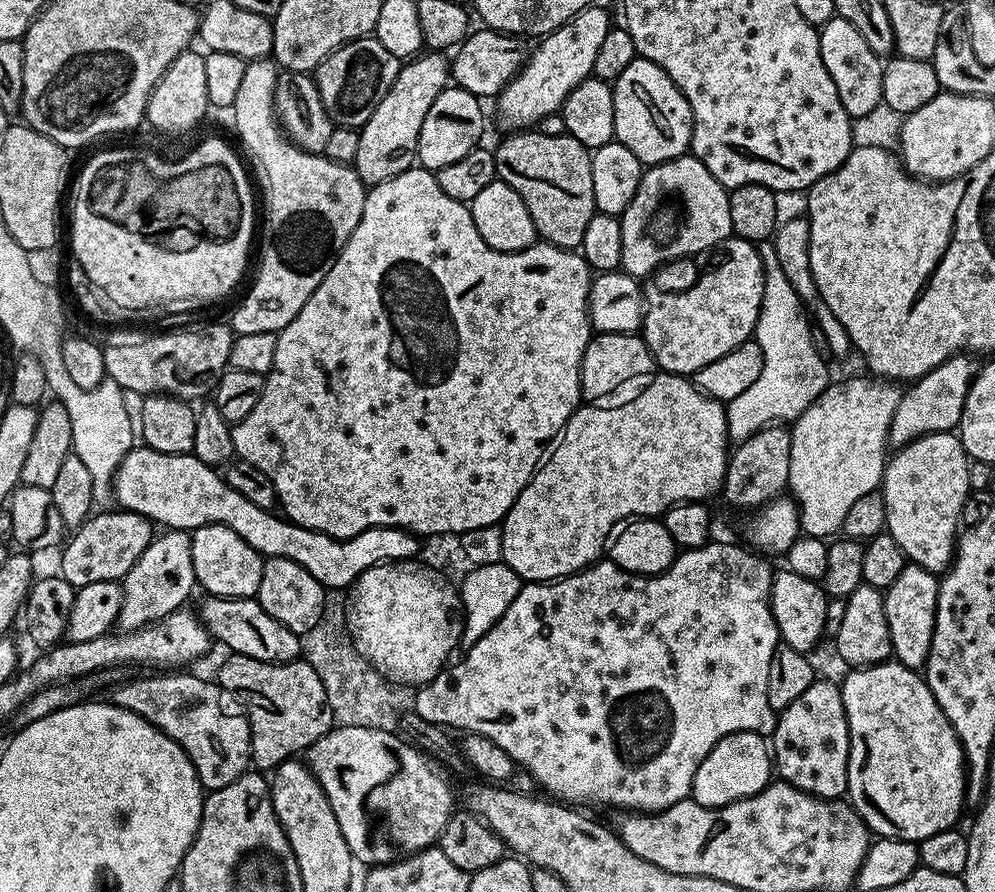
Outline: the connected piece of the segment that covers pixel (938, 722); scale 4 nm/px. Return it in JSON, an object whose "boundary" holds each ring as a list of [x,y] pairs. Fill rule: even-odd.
{"boundary":[[[885,662],[882,664],[869,664],[867,668],[858,668],[849,671],[844,684],[839,685],[844,703],[844,713],[848,719],[848,791],[847,799],[852,808],[864,819],[864,824],[869,833],[886,840],[911,840],[919,842],[930,838],[930,834],[938,834],[947,828],[956,828],[956,819],[960,811],[966,808],[966,765],[964,763],[964,751],[960,745],[958,734],[950,726],[946,714],[938,706],[934,694],[928,689],[927,679],[919,671],[907,668],[899,662]]]}

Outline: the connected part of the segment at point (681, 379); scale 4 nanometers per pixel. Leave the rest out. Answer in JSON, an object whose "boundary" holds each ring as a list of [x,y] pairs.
{"boundary":[[[660,370],[653,375],[652,380],[643,391],[633,396],[622,406],[603,408],[593,404],[584,404],[577,408],[575,414],[568,419],[568,425],[560,433],[554,447],[547,453],[546,459],[540,467],[536,469],[530,482],[522,490],[522,494],[518,494],[514,506],[510,506],[510,510],[504,516],[501,530],[502,560],[511,566],[524,582],[547,582],[559,580],[562,576],[573,576],[575,572],[580,572],[589,564],[594,564],[601,559],[606,548],[606,541],[613,535],[614,529],[621,522],[627,521],[629,518],[660,518],[663,517],[664,511],[672,507],[673,504],[681,504],[687,500],[704,502],[709,499],[707,496],[712,496],[715,492],[717,495],[724,486],[724,475],[728,469],[729,455],[728,413],[725,405],[721,401],[715,400],[713,396],[701,392],[687,376],[678,376],[674,372]]]}

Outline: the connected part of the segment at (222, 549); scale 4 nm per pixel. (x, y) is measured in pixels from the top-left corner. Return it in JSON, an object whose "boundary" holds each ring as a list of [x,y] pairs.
{"boundary":[[[207,524],[195,529],[191,537],[196,582],[207,595],[252,598],[259,593],[265,557],[242,542],[234,530],[221,524]]]}

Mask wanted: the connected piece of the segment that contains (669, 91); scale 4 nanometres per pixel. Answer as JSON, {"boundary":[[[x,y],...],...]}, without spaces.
{"boundary":[[[637,58],[612,84],[615,139],[636,155],[641,165],[661,164],[685,155],[692,146],[692,111],[680,88],[654,62]]]}

